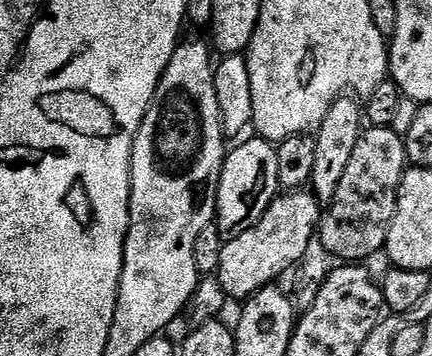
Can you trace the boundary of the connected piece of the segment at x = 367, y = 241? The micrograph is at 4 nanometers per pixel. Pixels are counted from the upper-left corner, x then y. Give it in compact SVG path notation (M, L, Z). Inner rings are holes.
M367 126L363 130L360 141L356 141L356 149L352 149L352 157L348 161L348 169L344 169L344 177L336 185L336 193L325 208L316 232L317 242L338 261L366 261L369 255L381 252L386 246L386 238L390 232L392 221L396 217L400 185L408 170L406 157L406 141L397 135L392 127Z

